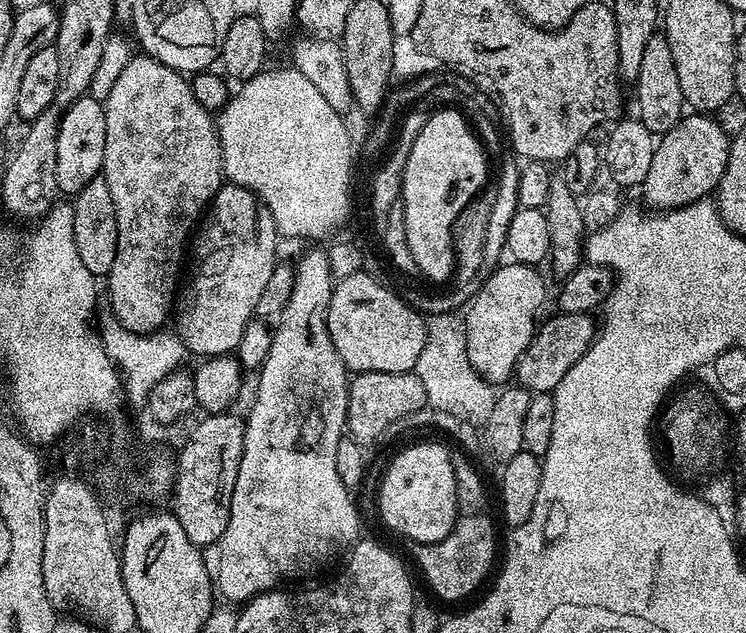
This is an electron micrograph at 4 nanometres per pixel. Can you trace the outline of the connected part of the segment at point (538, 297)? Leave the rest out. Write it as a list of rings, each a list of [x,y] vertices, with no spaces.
[[[501,263],[478,290],[465,315],[466,354],[477,375],[492,386],[500,386],[513,375],[518,358],[536,335],[536,315],[544,304],[544,280],[531,264]]]

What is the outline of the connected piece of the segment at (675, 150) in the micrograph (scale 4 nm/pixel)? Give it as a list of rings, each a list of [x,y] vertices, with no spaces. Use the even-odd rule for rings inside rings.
[[[688,114],[674,125],[670,131],[659,137],[653,150],[650,170],[642,185],[644,200],[652,210],[671,210],[684,208],[687,204],[693,204],[695,200],[711,197],[720,184],[722,174],[726,174],[726,162],[728,161],[728,147],[730,145],[729,133],[724,133],[722,125],[708,114]]]

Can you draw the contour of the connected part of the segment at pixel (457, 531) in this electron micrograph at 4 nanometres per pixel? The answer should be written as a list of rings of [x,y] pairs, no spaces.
[[[487,513],[459,515],[450,534],[436,543],[412,544],[409,549],[431,590],[442,600],[456,602],[470,595],[492,568],[496,532]]]

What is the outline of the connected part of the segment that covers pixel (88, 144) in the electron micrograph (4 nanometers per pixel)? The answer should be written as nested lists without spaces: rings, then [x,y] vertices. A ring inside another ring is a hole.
[[[89,94],[78,98],[64,111],[58,130],[58,158],[56,159],[56,186],[65,197],[74,198],[86,186],[97,179],[104,167],[106,154],[106,114],[104,105]]]

